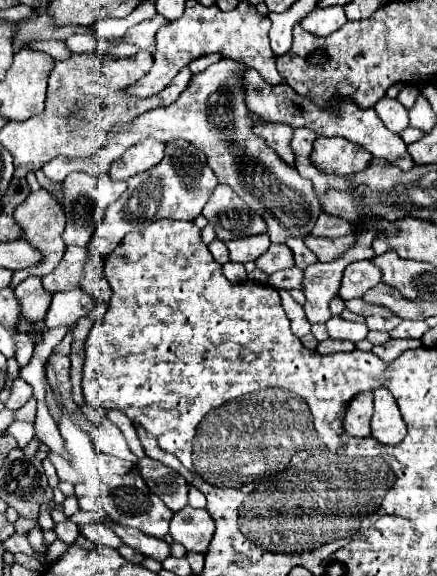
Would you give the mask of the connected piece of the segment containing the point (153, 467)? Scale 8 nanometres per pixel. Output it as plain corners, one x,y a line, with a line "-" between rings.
150,457
140,459
138,469
150,491
158,495
168,509
180,511
188,505
188,483
182,475

